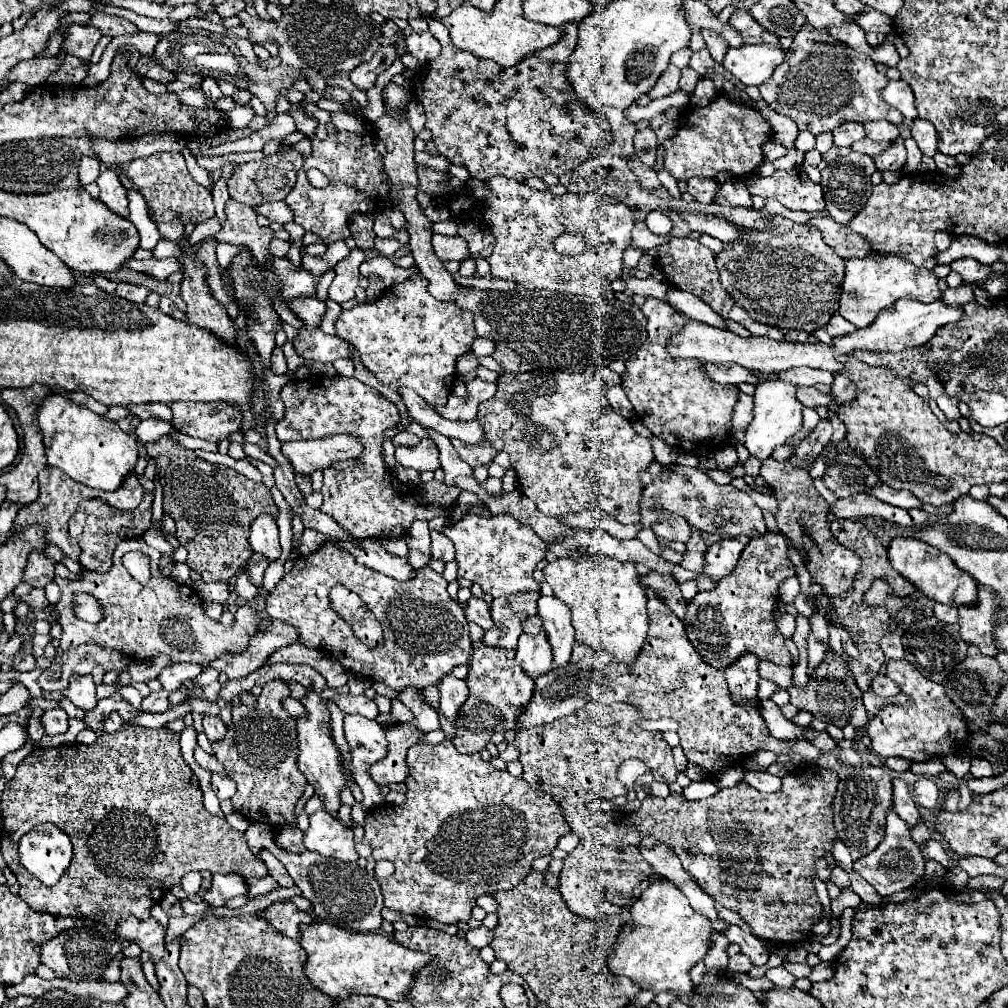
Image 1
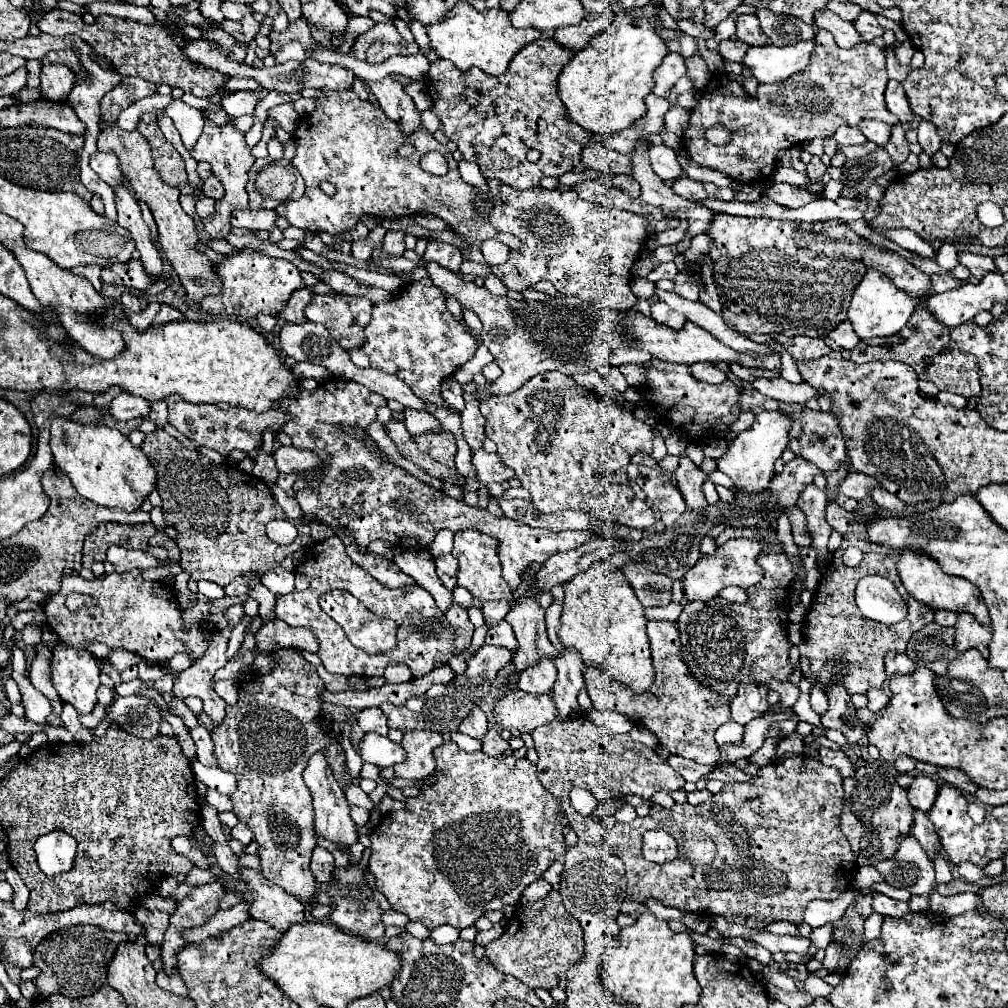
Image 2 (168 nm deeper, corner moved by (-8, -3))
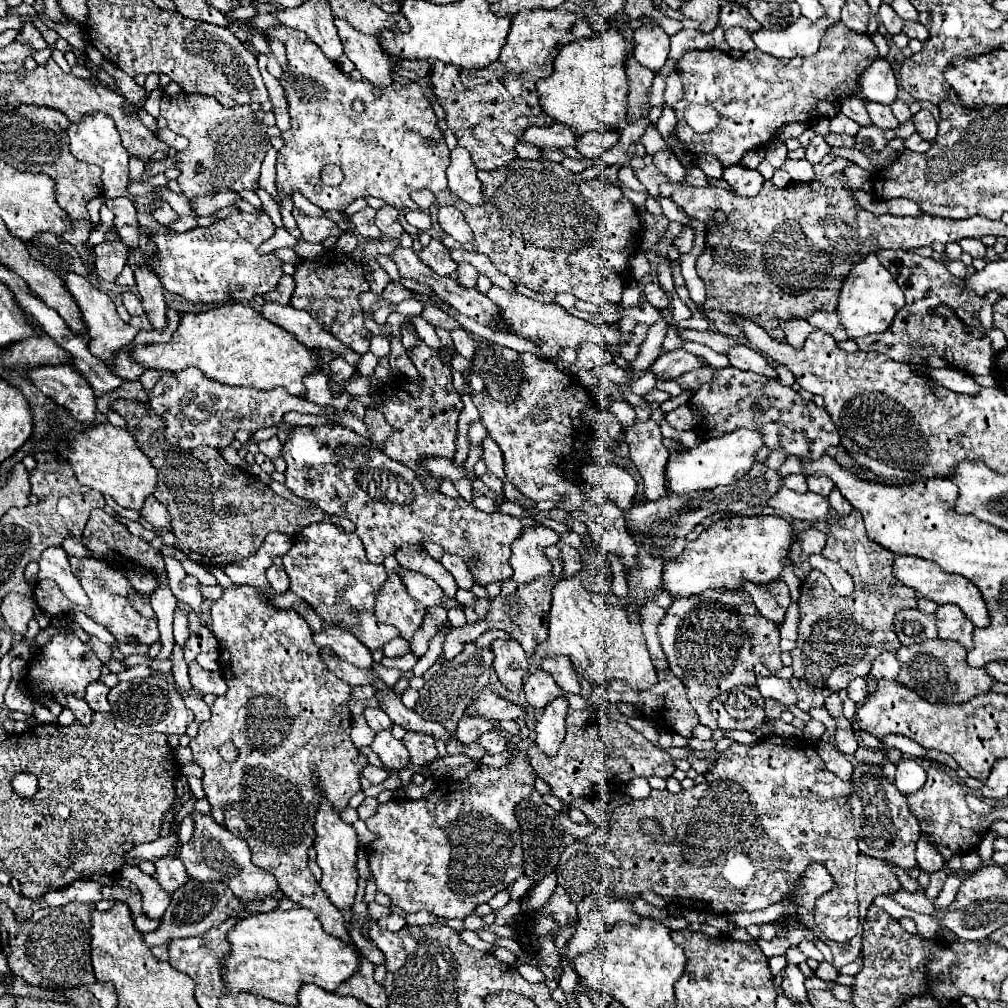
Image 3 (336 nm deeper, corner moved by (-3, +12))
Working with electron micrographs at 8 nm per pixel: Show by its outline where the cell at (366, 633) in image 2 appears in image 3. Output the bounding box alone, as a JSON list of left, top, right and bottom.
[376,572,426,642]

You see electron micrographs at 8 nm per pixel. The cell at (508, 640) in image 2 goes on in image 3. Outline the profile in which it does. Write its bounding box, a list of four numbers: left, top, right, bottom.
[492,640,528,692]

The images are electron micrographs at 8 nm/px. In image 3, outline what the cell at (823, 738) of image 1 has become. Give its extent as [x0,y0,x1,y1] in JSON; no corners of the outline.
[816,740,854,782]

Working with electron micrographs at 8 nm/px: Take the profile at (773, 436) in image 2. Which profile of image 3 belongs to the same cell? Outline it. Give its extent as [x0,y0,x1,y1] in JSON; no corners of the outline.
[666,428,764,496]

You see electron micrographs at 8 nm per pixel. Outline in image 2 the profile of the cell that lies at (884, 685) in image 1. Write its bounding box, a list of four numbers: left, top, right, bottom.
[867,689,889,713]

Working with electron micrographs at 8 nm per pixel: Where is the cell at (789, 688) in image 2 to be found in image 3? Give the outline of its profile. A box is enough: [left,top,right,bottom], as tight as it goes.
[758,676,798,706]

